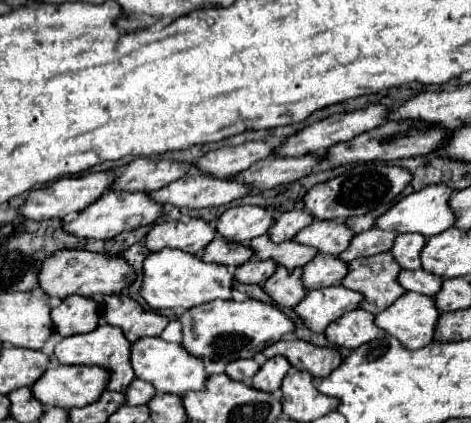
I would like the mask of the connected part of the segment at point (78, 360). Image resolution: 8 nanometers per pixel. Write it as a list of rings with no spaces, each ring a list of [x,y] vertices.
[[[101,324],[93,332],[87,332],[87,334],[67,336],[55,346],[55,356],[61,364],[87,364],[87,366],[97,364],[97,366],[111,370],[113,374],[107,384],[107,390],[117,390],[117,392],[127,390],[127,386],[135,379],[129,354],[131,354],[131,342],[127,342],[123,330],[119,330],[117,326],[109,326],[109,324]]]

